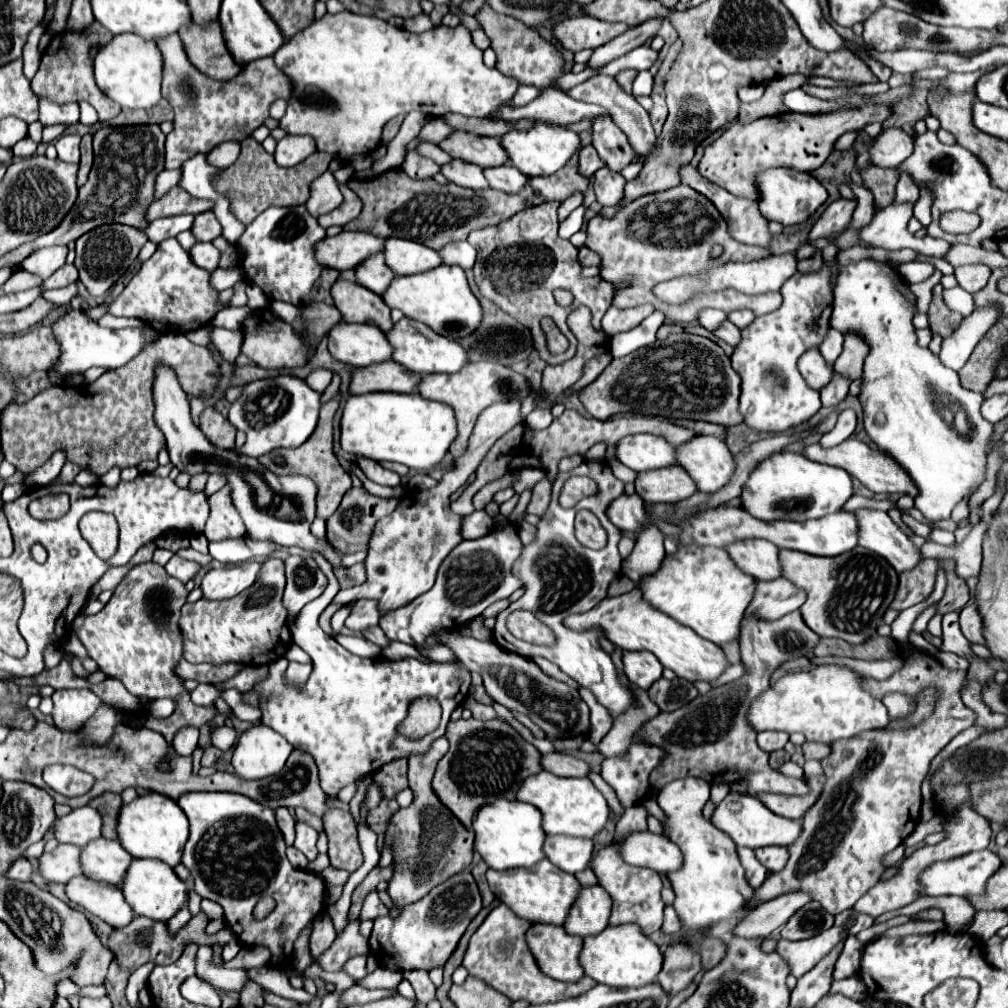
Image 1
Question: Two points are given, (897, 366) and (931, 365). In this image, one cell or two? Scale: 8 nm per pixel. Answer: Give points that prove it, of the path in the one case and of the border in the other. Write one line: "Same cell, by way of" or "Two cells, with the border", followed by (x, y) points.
Same cell, by way of (923, 365)

